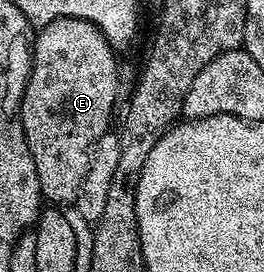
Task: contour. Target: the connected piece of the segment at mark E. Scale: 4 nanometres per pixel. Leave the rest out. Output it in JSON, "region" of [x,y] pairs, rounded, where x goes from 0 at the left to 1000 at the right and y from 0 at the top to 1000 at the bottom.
{"region":[[[227,66],[136,114],[76,441],[174,746],[288,746],[330,647],[337,559],[417,474],[413,430],[443,375],[439,210],[390,118],[330,74]]]}

